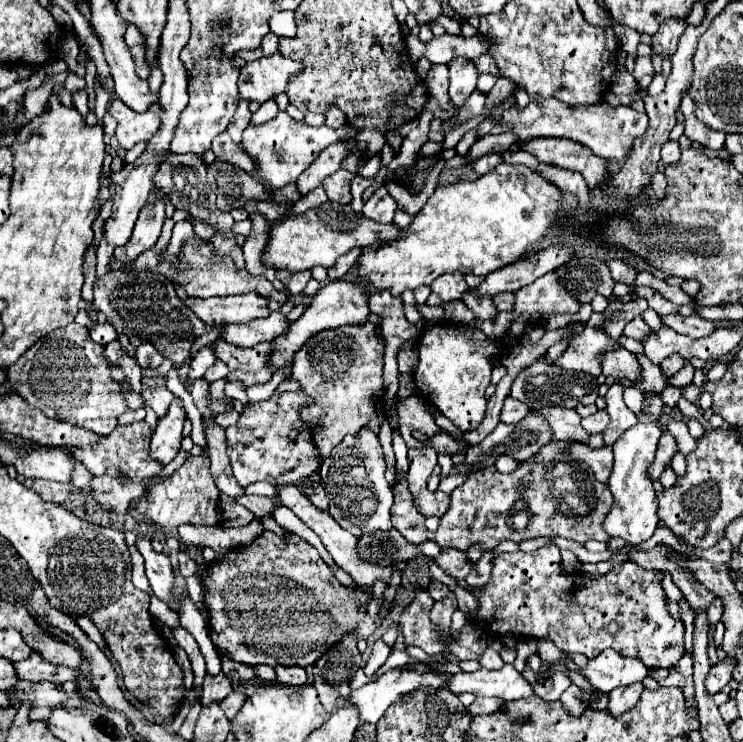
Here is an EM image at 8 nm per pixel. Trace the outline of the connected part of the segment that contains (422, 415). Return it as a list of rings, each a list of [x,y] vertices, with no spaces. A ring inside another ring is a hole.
[[[407,397],[405,401],[397,401],[397,415],[401,423],[401,435],[408,449],[425,448],[425,443],[413,438],[412,433],[415,429],[423,431],[427,437],[433,437],[439,433],[439,427],[435,425],[421,397]]]

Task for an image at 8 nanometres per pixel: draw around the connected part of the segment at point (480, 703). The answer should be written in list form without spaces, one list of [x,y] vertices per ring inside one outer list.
[[[477,697],[469,707],[467,707],[467,713],[471,715],[481,715],[481,713],[493,713],[497,711],[497,707],[501,705],[499,699],[483,699],[483,697]]]

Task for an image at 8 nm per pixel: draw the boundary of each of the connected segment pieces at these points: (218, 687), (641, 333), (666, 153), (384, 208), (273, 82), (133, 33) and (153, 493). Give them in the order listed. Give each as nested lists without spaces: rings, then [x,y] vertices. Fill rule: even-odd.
[[[221,673],[217,677],[207,675],[205,683],[203,683],[203,697],[201,697],[201,705],[211,705],[211,703],[221,703],[229,693],[233,691],[231,681]]]
[[[635,317],[633,321],[629,321],[627,325],[625,325],[625,329],[623,329],[623,335],[625,337],[631,337],[631,339],[637,339],[637,341],[641,341],[645,335],[649,335],[649,327],[647,327],[647,323],[641,319],[641,317]]]
[[[669,140],[661,149],[661,161],[663,161],[665,165],[669,165],[669,163],[677,163],[677,159],[680,158],[680,155],[681,149],[677,141]]]
[[[381,185],[373,195],[371,199],[365,203],[363,207],[363,215],[367,219],[373,219],[377,223],[391,223],[393,221],[393,215],[397,211],[397,203],[395,199],[387,193],[387,189]]]
[[[273,53],[269,57],[261,57],[257,61],[251,61],[247,63],[243,69],[241,69],[241,75],[239,75],[239,93],[245,101],[257,101],[257,103],[263,103],[279,93],[285,91],[287,87],[287,79],[291,75],[297,75],[297,71],[301,71],[301,63],[293,61],[293,59],[285,59],[283,55],[279,53]]]
[[[129,25],[124,35],[125,43],[128,47],[132,47],[136,44],[144,44],[144,37],[139,33],[137,27],[134,25]]]
[[[189,455],[171,479],[167,479],[161,487],[149,487],[147,497],[143,497],[135,507],[137,511],[151,517],[163,531],[173,531],[181,523],[215,525],[217,503],[219,503],[219,491],[217,487],[213,487],[213,479],[209,475],[209,457]]]

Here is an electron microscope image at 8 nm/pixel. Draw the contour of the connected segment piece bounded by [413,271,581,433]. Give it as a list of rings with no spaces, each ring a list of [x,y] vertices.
[[[545,273],[533,285],[523,287],[515,293],[515,309],[511,313],[499,313],[493,323],[481,323],[479,319],[469,325],[433,325],[419,339],[419,365],[415,369],[417,393],[433,403],[447,419],[451,419],[459,431],[467,433],[479,427],[485,417],[487,399],[485,390],[489,387],[493,359],[503,353],[501,345],[511,345],[525,329],[539,323],[541,317],[551,313],[577,313],[581,303],[565,289],[559,287],[557,273]]]

